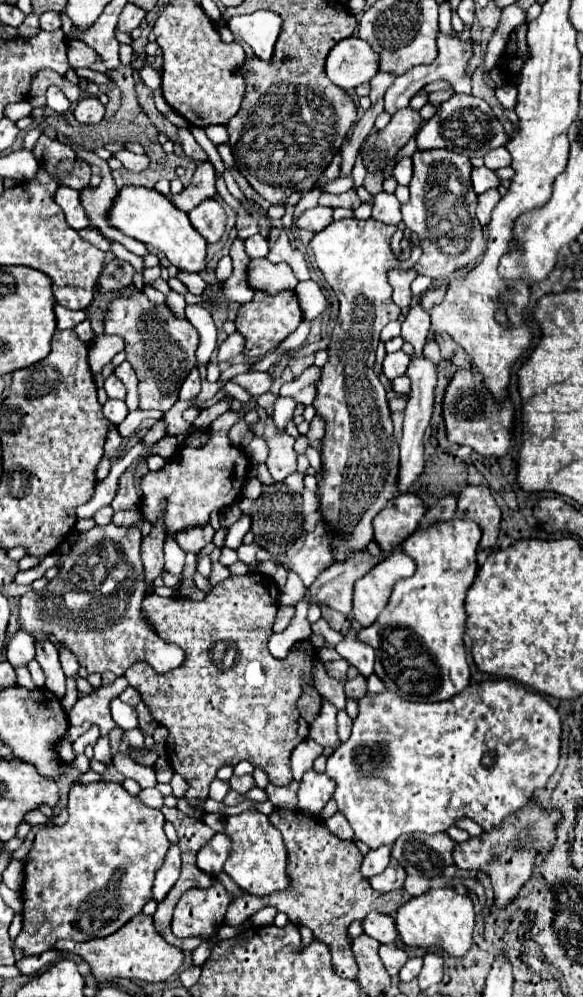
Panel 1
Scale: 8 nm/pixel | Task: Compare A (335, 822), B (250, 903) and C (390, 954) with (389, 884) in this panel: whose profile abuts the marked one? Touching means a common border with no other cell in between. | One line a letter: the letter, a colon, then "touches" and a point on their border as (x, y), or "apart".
A: apart
B: touches (380, 891)
C: apart

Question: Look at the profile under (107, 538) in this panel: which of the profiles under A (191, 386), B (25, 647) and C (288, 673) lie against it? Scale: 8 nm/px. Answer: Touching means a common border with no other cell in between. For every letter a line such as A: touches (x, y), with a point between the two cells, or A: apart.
A: apart
B: touches (28, 634)
C: touches (150, 664)

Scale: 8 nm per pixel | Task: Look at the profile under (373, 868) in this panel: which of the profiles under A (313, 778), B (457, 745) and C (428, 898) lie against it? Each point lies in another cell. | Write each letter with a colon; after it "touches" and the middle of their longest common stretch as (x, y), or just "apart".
A: apart
B: touches (380, 846)
C: apart

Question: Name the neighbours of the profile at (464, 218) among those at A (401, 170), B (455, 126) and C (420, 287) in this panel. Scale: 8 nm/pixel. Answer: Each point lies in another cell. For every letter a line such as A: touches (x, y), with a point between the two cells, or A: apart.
A: touches (412, 171)
B: touches (448, 150)
C: touches (426, 276)

